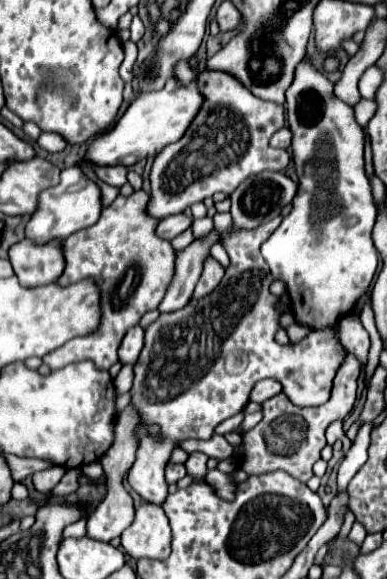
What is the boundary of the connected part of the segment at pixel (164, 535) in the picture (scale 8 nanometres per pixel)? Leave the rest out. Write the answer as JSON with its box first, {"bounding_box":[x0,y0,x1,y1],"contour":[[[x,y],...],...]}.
{"bounding_box":[121,504,171,560],"contour":[[[141,504],[135,514],[133,526],[121,534],[123,550],[139,560],[153,558],[163,560],[171,552],[171,526],[161,506]]]}

